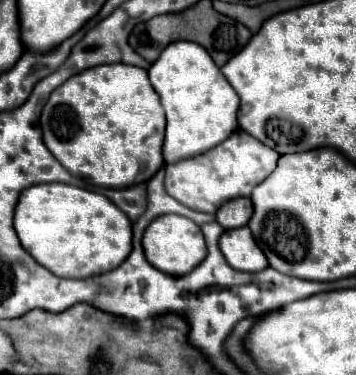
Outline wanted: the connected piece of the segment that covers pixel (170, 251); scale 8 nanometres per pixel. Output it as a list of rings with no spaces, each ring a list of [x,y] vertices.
[[[166,214],[166,216],[156,218],[146,228],[142,246],[144,246],[144,254],[146,254],[148,262],[154,268],[168,272],[172,276],[184,276],[188,272],[192,272],[206,258],[206,242],[200,232],[200,226],[178,214]]]

